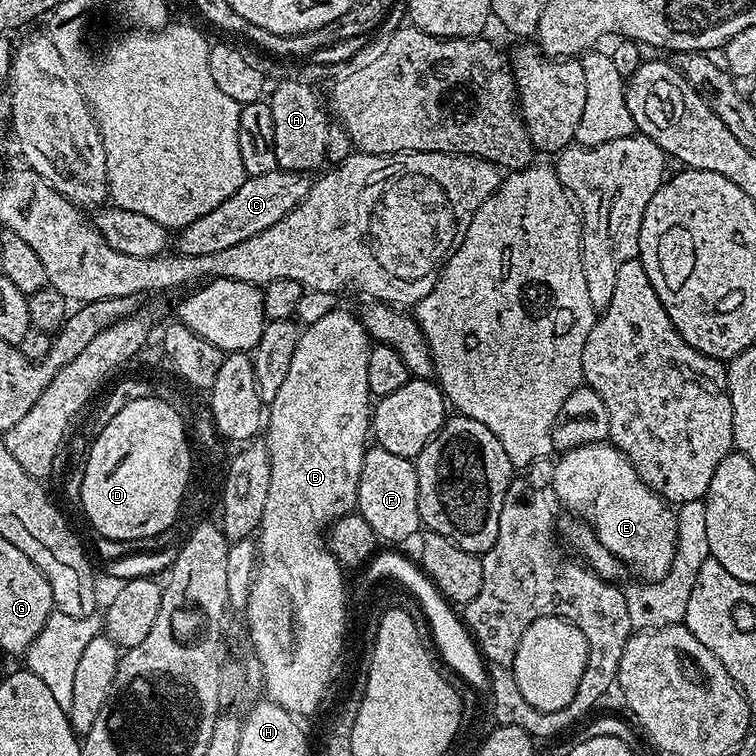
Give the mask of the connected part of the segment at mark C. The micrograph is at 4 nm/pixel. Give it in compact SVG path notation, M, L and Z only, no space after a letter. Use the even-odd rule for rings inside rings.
M277 170L270 174L261 176L250 176L244 179L242 186L222 202L222 206L216 206L210 214L204 214L198 218L198 222L190 222L190 226L179 229L181 256L201 256L202 254L214 254L218 250L226 250L230 246L238 246L238 242L246 242L246 238L254 238L254 234L262 234L262 230L267 230L269 226L274 226L274 222L282 222L290 210L294 210L306 198L306 194L312 189L313 177L302 172L285 172Z

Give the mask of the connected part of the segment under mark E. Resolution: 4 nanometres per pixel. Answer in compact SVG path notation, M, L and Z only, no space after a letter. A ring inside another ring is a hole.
M610 442L590 443L586 446L575 447L569 452L559 453L556 465L552 468L552 488L556 491L555 499L565 504L568 508L573 508L576 512L581 512L583 519L591 524L592 531L595 532L598 542L602 542L602 546L606 546L606 550L610 554L614 554L616 559L629 564L634 571L637 572L637 577L643 578L645 581L661 580L666 574L666 570L670 570L670 562L674 562L674 554L676 553L676 512L673 505L669 504L667 500L663 500L653 488L646 486L646 482L642 482L642 478L638 478L638 474L634 470L631 462L614 447Z

